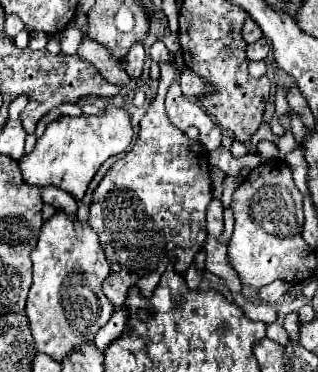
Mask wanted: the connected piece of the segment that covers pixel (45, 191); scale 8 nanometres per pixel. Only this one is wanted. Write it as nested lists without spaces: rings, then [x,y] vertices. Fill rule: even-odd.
[[[48,185],[48,187],[42,187],[40,193],[42,193],[44,203],[54,205],[56,209],[66,211],[68,215],[76,215],[76,209],[78,209],[76,207],[76,201],[74,201],[74,197],[70,193],[64,193],[64,189],[58,189],[58,187]]]

